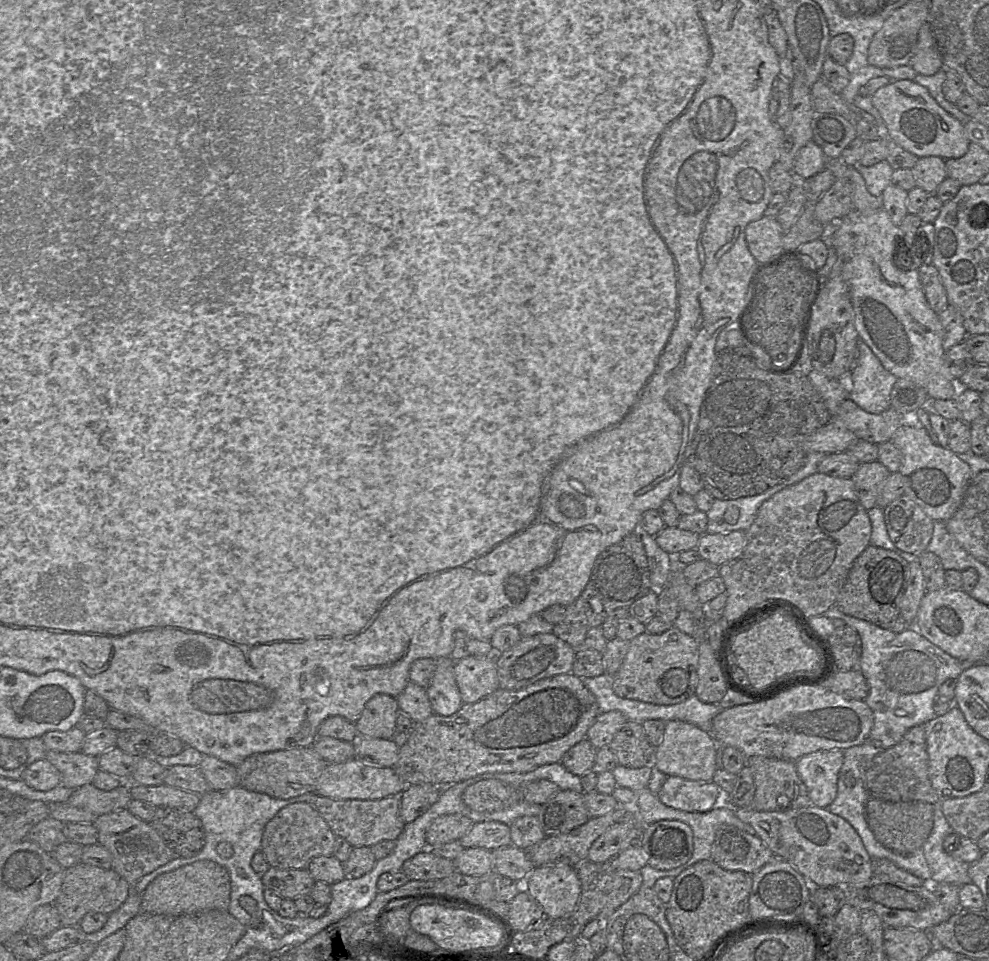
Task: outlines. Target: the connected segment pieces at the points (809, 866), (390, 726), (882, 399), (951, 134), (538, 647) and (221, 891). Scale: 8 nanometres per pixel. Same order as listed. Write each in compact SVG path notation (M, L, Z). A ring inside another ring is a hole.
M811 805L779 812L761 812L752 808L734 810L739 819L754 828L776 857L792 865L813 887L861 883L874 875L874 859L856 830L847 820L826 808Z
M376 694L365 705L361 717L355 722L359 737L393 739L397 732L397 715L399 705L397 697L387 694Z
M859 341L858 359L848 376L848 398L864 411L879 414L891 407L890 395L897 379L882 366L870 347Z
M892 80L888 85L878 89L871 100L884 122L889 139L918 158L937 156L948 160L960 158L967 152L970 141L966 136L963 124L943 110L929 91L914 80Z
M552 633L522 637L515 645L501 653L495 652L499 688L520 690L536 681L572 671L576 649Z
M200 860L156 877L141 895L140 913L178 916L228 910L230 891L227 869L214 861Z

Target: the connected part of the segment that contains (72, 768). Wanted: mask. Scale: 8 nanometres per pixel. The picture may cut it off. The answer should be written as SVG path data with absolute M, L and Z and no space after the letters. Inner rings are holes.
M46 750L45 759L53 764L61 775L61 785L76 789L91 784L99 771L98 757L82 752L57 752Z

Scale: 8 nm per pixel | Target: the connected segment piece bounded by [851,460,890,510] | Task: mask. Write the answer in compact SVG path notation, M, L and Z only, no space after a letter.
M877 460L860 464L851 479L864 509L869 510L876 506L880 487L889 474L889 470Z

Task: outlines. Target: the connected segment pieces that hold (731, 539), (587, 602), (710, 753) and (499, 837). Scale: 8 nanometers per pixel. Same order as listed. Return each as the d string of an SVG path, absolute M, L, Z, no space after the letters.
M746 531L700 535L697 551L701 559L720 567L731 561L747 545Z
M637 530L626 535L619 542L608 546L598 555L587 585L573 603L549 606L538 615L553 625L579 623L588 628L599 627L612 611L631 606L652 589L642 533Z
M670 720L666 722L661 744L655 748L653 765L668 776L688 780L712 781L716 768L717 742L710 733L694 724Z
M496 821L475 822L459 840L465 848L479 847L490 851L511 845L510 825Z

